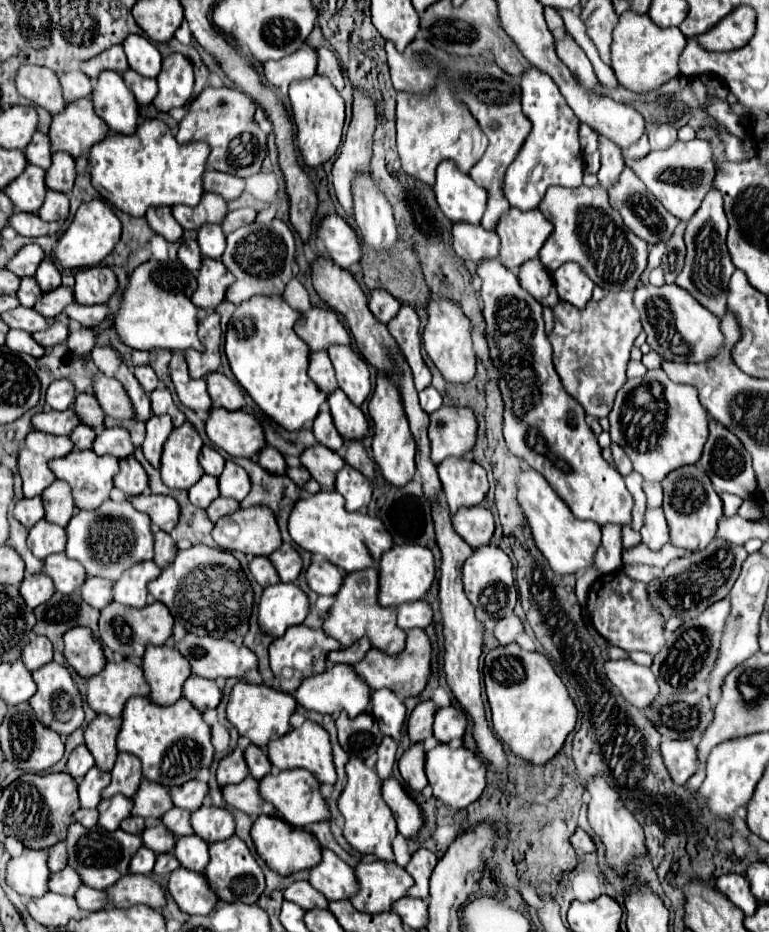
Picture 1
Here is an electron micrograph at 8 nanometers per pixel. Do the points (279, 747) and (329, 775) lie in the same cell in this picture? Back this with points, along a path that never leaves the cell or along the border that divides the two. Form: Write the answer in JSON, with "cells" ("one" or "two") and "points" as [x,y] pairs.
{"cells":"one","points":[[311,756],[321,773]]}

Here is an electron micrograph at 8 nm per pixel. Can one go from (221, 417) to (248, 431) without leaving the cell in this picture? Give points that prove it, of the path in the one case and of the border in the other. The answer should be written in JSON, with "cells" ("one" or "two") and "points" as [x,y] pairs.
{"cells":"one","points":[[231,432]]}

